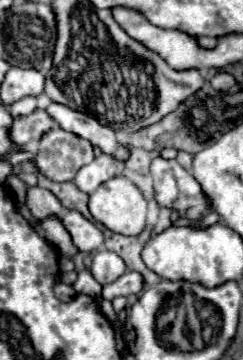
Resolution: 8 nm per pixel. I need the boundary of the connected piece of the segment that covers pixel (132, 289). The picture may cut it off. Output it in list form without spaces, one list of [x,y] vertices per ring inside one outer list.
[[[126,271],[126,273],[120,275],[116,281],[104,285],[102,295],[104,295],[104,299],[112,301],[114,297],[120,297],[120,295],[124,295],[124,297],[128,297],[128,295],[132,295],[132,293],[138,295],[142,289],[144,289],[144,279],[142,279],[142,275],[140,275],[138,271]]]

